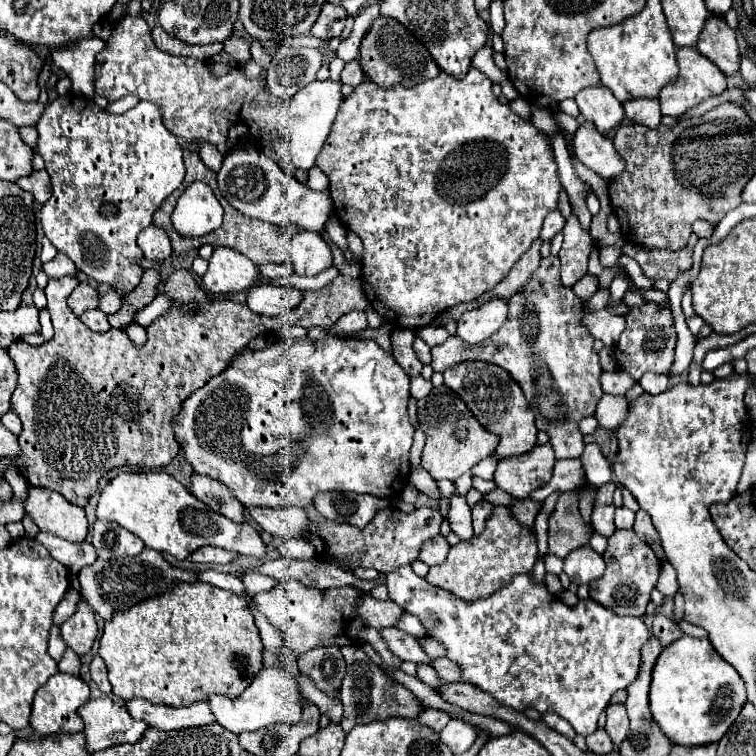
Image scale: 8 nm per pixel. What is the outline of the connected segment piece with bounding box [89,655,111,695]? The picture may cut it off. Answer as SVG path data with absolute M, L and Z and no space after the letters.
M97 655L93 657L89 671L91 671L91 679L97 683L97 687L101 689L101 693L109 695L111 693L111 683L107 679L107 669L105 669L105 663Z

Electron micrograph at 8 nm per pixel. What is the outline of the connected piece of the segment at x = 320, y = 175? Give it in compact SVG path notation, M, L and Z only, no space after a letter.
M311 167L311 169L309 169L309 181L307 181L307 185L309 185L311 189L325 191L325 189L329 187L329 179L327 179L327 175L325 175L319 167Z

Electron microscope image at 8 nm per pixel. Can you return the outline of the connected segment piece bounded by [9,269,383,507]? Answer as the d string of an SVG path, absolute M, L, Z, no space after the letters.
M181 269L181 271L173 271L173 275L169 277L169 281L165 283L163 293L169 295L169 297L171 297L173 301L177 301L177 303L197 301L197 303L199 303L199 311L197 311L193 317L185 317L185 315L181 315L179 309L171 309L167 315L159 317L157 321L153 321L153 323L147 327L147 343L145 343L143 347L135 347L135 345L131 343L131 339L127 337L125 331L121 331L121 329L109 329L107 333L95 333L95 331L91 331L89 327L85 327L85 325L69 311L69 307L67 307L67 295L75 289L75 285L79 285L79 279L75 279L75 277L61 277L61 279L49 279L49 283L47 283L47 287L45 287L45 295L47 295L47 301L49 301L47 309L49 309L49 313L51 313L51 317L53 317L53 327L55 327L55 337L53 337L53 341L43 343L43 345L39 345L39 347L31 347L29 343L25 343L25 341L19 339L19 341L15 341L15 343L9 347L9 353L11 353L11 357L13 357L15 365L17 365L17 371L19 371L19 387L15 389L13 397L11 397L11 409L21 417L21 423L23 423L23 431L19 433L19 445L21 445L21 451L23 451L23 453L21 453L21 457L19 457L19 461L17 461L15 467L19 467L19 473L27 479L29 485L57 491L57 493L61 493L69 503L79 505L79 507L85 507L85 505L87 505L89 497L93 497L93 495L97 493L99 479L101 479L105 473L109 473L111 469L115 469L115 467L135 465L135 467L141 467L141 469L155 469L155 467L165 467L165 465L169 465L171 459L173 459L173 457L177 455L177 451L179 451L179 443L175 441L175 431L173 431L173 425L171 425L171 423L173 423L173 417L181 411L183 401L191 395L191 391L201 389L213 375L219 375L219 373L231 363L231 359L235 357L235 353L241 351L241 349L245 349L247 343L249 343L253 337L263 335L263 333L267 333L267 331L285 331L285 329L289 329L291 325L299 325L299 327L305 327L305 329L309 329L309 327L329 328L335 324L342 315L352 311L353 308L360 308L365 311L368 327L376 329L383 324L383 318L365 300L363 289L361 289L361 279L351 279L349 275L337 275L327 287L323 287L323 289L319 289L319 291L305 291L305 293L303 293L303 303L301 303L297 309L291 309L291 311L287 311L285 315L279 315L279 317L265 317L265 315L253 313L247 305L239 305L239 303L235 303L235 301L211 299L211 297L195 283L193 275L191 275L189 271L183 271L183 269Z

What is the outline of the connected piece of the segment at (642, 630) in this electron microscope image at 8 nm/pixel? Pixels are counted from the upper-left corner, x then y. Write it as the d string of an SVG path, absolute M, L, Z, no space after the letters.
M411 565L387 573L387 589L391 601L399 603L407 613L419 617L429 635L447 647L447 657L463 669L461 681L477 685L495 701L515 711L523 711L525 707L533 707L539 713L553 711L569 721L575 733L583 737L597 731L599 715L607 707L611 695L625 689L631 679L635 679L639 673L639 651L649 639L643 619L611 615L611 611L599 607L593 599L567 607L559 601L559 597L545 589L545 583L533 583L531 573L517 575L495 595L475 603L463 603L461 599L455 599L455 595L427 583L413 573Z

